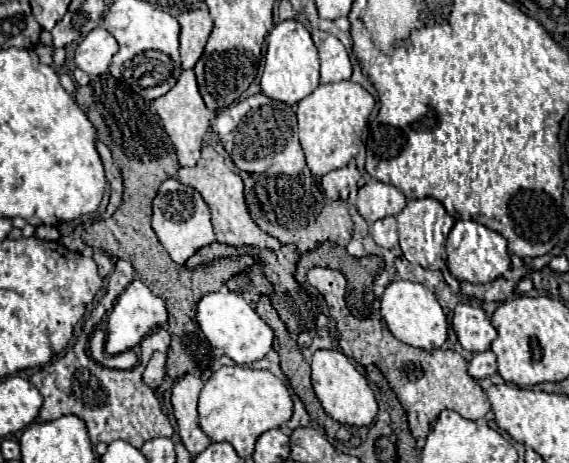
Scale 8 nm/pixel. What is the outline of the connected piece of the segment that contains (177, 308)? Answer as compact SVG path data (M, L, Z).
M102 74L94 80L90 80L88 86L80 86L74 92L74 98L78 106L84 110L88 120L94 124L98 138L110 148L114 162L120 164L122 176L124 176L124 200L120 208L107 219L93 222L82 234L82 240L92 248L100 248L109 256L132 262L134 270L138 272L140 280L150 288L152 294L164 300L168 310L168 332L172 336L172 344L168 350L168 364L166 374L174 380L182 378L188 372L196 370L196 362L192 360L192 354L188 350L188 344L182 340L186 334L186 324L194 324L196 304L202 296L220 290L226 280L232 276L244 272L254 264L252 256L236 256L236 258L218 258L206 266L198 266L194 270L188 270L180 264L172 264L168 260L168 252L160 248L160 242L156 240L152 232L152 198L156 196L160 184L168 178L174 178L178 172L178 160L174 146L164 132L160 118L150 110L150 106L144 102L142 96L136 96L132 92L132 106L120 104L116 100L116 86L118 80L110 74Z

